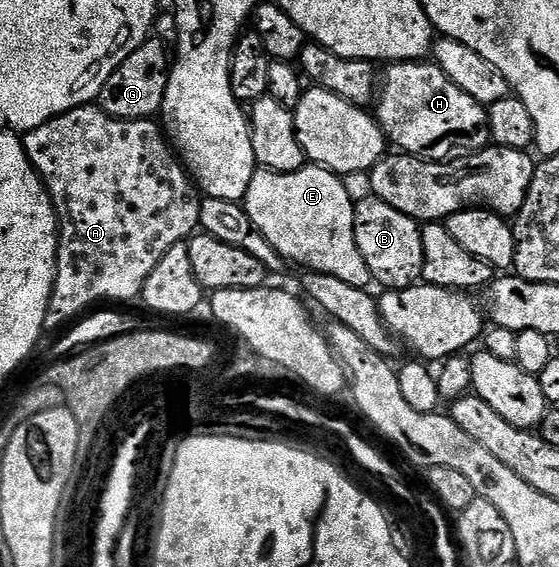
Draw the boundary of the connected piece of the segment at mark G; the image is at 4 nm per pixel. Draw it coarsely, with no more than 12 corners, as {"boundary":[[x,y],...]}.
{"boundary":[[142,42],[96,103],[114,120],[156,117],[171,52]]}

